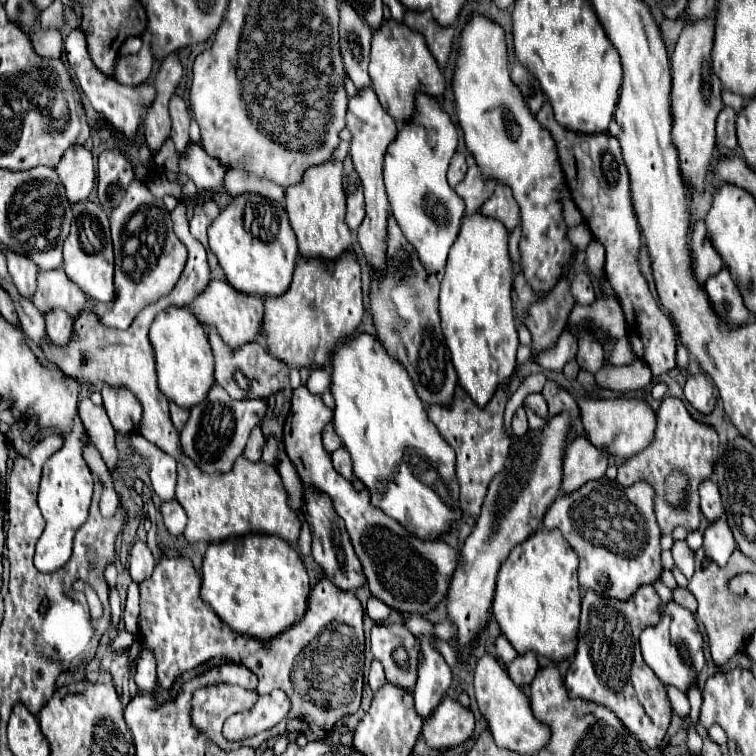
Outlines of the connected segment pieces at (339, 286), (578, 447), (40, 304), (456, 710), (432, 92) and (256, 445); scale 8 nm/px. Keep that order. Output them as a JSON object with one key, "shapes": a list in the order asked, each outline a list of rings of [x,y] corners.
{"shapes":[[[[351,252],[339,260],[301,260],[295,266],[293,282],[283,296],[265,300],[261,336],[269,354],[289,368],[329,366],[337,344],[349,338],[363,318],[361,264]]],[[[583,436],[565,446],[563,458],[563,482],[561,494],[571,494],[579,490],[589,480],[599,480],[605,476],[609,454],[595,448]]],[[[55,268],[39,272],[39,286],[33,296],[33,304],[43,314],[51,308],[61,308],[75,318],[87,306],[87,296],[73,280],[67,278],[63,268]]],[[[443,698],[423,724],[423,738],[429,748],[445,750],[467,742],[473,736],[475,718],[453,698]]],[[[395,20],[385,22],[375,34],[373,34],[373,44],[371,44],[371,62],[369,62],[369,74],[373,80],[373,90],[381,102],[381,106],[389,112],[389,116],[395,122],[411,122],[413,114],[415,114],[415,94],[417,92],[425,92],[427,96],[433,98],[441,98],[445,94],[445,78],[437,66],[437,62],[433,60],[425,40],[421,34],[415,34],[413,30],[409,30],[405,24],[397,24]]],[[[257,426],[257,428],[253,428],[253,432],[249,434],[249,442],[247,442],[245,450],[243,450],[243,456],[245,456],[247,460],[251,460],[251,462],[257,462],[257,460],[261,460],[261,450],[263,450],[263,446],[265,446],[265,436],[263,436],[261,428]]]]}

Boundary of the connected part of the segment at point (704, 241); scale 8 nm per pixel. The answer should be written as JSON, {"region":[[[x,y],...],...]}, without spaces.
{"region":[[[697,220],[693,224],[693,232],[691,232],[691,250],[693,250],[693,272],[699,284],[705,284],[705,280],[713,274],[717,274],[723,268],[723,260],[721,256],[715,252],[709,236],[707,236],[707,228],[703,220]]]}

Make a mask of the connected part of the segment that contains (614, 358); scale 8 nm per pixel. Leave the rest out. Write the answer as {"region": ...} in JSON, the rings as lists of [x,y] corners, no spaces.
{"region":[[[621,338],[611,351],[610,356],[606,358],[609,365],[631,364],[637,358],[629,344],[628,338]]]}

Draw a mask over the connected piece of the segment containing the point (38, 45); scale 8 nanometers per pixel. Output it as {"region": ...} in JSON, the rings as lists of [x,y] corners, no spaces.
{"region":[[[39,28],[39,30],[31,30],[29,34],[31,42],[33,42],[33,48],[39,56],[45,56],[45,58],[61,58],[61,50],[63,50],[63,38],[57,30],[53,28]]]}

